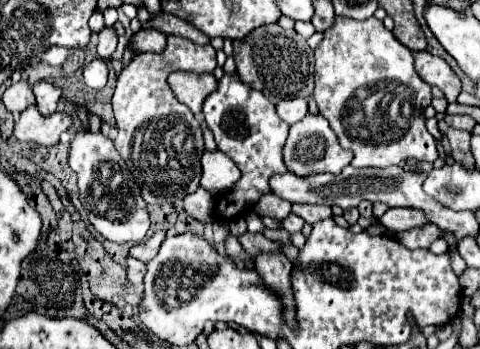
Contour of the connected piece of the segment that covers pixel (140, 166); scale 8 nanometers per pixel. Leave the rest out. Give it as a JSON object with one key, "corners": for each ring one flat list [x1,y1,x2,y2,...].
{"corners":[[170,34,164,52,160,52,160,54,150,52,150,54,134,56,132,62,128,66,124,66,118,76,118,84,116,84,116,90,112,96,112,108,114,108,114,118,116,118,116,130,118,130,114,146,120,152,120,156,124,158,124,162,128,164,128,168,136,172,136,176,140,180,140,188,142,188,142,198,148,204,154,204,154,202,172,202,174,204,176,200,182,200,186,194,194,192,200,186,200,176,202,176,200,156,204,152,202,130,200,130,198,120,190,112,190,108,180,104,178,100,172,100,166,78,176,70,192,72,192,74,206,74,206,72,214,72,214,68,216,68,216,50,210,44,198,46,188,38]]}

